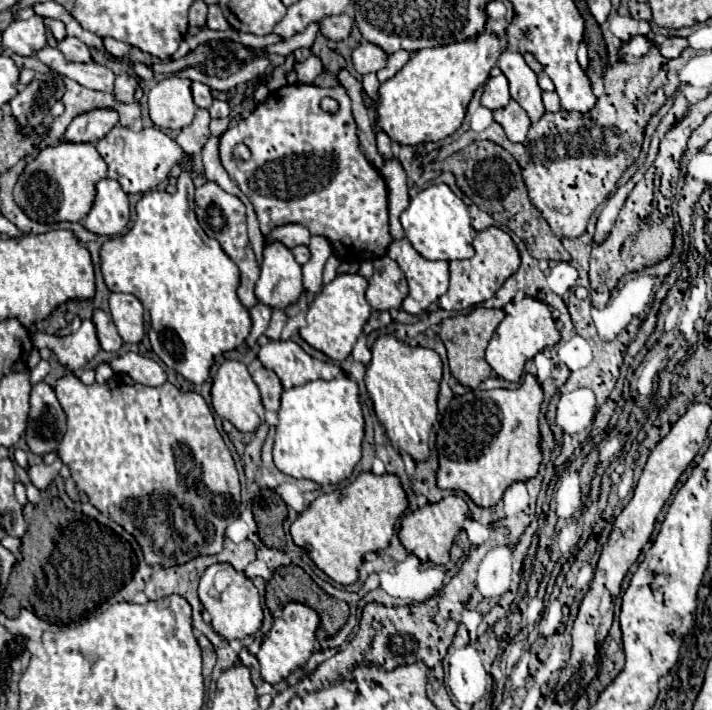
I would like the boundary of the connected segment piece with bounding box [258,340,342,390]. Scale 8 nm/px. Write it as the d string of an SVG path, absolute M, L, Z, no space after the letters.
M276 340L276 342L264 344L258 352L258 360L266 370L272 370L280 378L286 390L292 386L304 386L306 382L312 382L318 378L332 380L342 372L334 364L308 356L292 340Z

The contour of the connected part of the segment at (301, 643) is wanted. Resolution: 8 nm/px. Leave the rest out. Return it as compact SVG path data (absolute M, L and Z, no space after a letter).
M288 602L284 608L282 608L282 616L274 620L270 632L264 636L262 640L262 646L256 654L258 662L260 662L260 672L262 672L262 678L270 684L278 684L282 678L286 678L294 668L302 666L308 656L312 654L314 650L314 640L316 640L316 628L320 624L320 618L318 614L308 608L306 604L300 604L300 602Z

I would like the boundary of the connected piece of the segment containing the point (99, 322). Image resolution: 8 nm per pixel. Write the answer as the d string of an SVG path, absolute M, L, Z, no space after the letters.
M98 308L92 314L92 322L96 326L96 332L98 332L98 340L100 340L102 350L106 350L106 352L118 352L124 342L118 336L118 330L116 330L116 326L112 322L112 316L108 312L104 312L104 310Z

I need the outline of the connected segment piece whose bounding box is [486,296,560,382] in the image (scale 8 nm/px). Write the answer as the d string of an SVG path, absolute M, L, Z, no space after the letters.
M524 296L522 300L514 302L514 310L506 314L504 320L498 324L498 328L494 330L494 336L486 348L486 362L500 378L516 382L520 380L524 364L538 352L542 352L546 346L556 344L558 340L560 332L554 324L550 308L532 296Z

